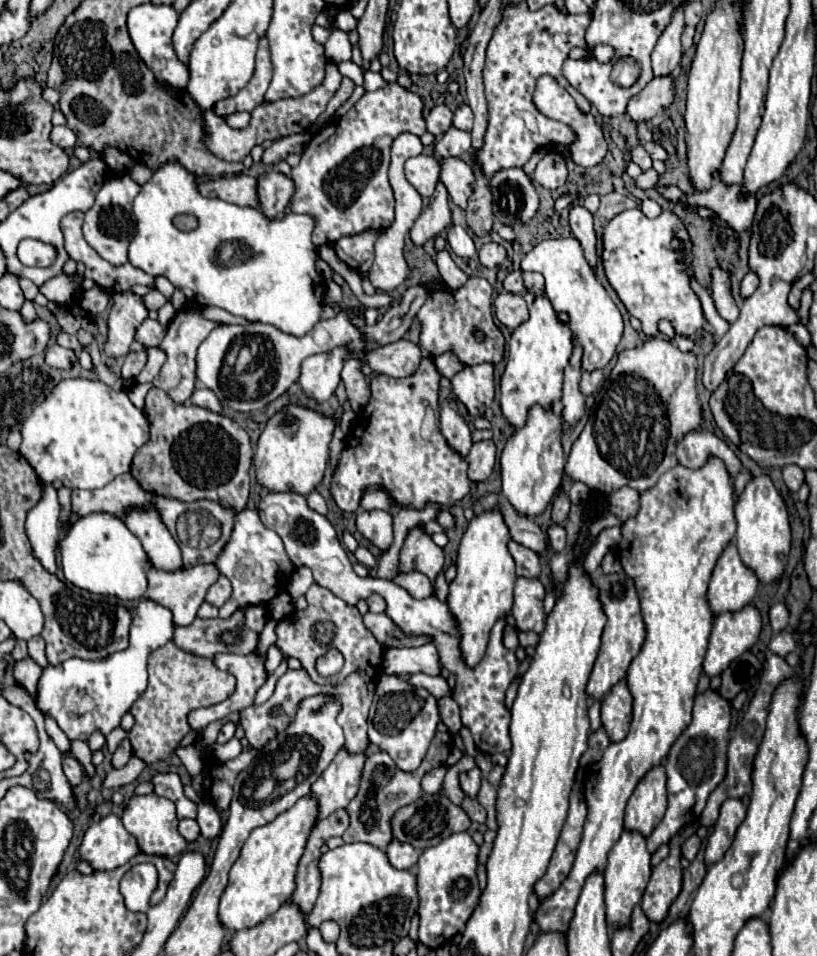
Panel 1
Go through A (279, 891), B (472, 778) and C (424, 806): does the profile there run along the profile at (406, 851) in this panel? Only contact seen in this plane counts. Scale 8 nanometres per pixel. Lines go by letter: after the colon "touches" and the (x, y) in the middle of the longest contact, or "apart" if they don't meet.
A: apart
B: apart
C: touches (408, 843)

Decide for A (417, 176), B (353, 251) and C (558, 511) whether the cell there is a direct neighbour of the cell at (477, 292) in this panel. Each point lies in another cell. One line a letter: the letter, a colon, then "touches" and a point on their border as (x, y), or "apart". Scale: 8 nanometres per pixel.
A: apart
B: apart
C: apart

